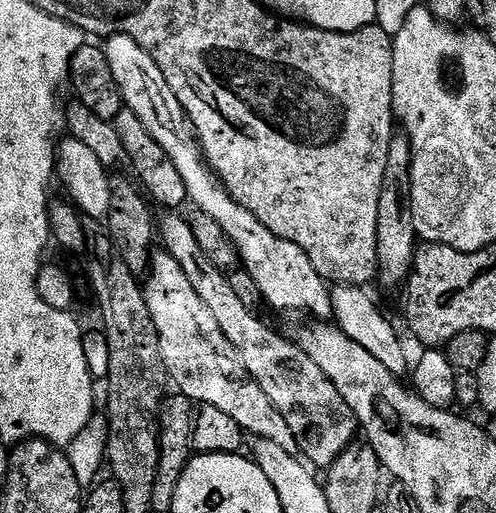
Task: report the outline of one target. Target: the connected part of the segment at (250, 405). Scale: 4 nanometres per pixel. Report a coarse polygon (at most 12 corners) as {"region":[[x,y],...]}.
{"region":[[152,252],[143,294],[170,384],[298,454],[181,263]]}

